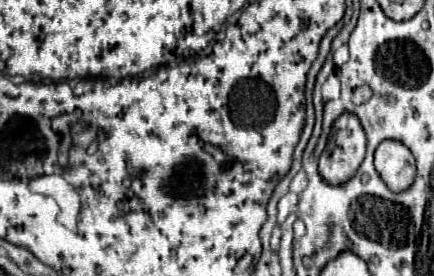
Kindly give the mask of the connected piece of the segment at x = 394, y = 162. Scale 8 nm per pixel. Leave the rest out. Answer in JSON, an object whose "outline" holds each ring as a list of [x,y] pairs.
{"outline":[[[383,141],[377,147],[375,169],[393,193],[409,189],[415,181],[415,157],[399,141]]]}

